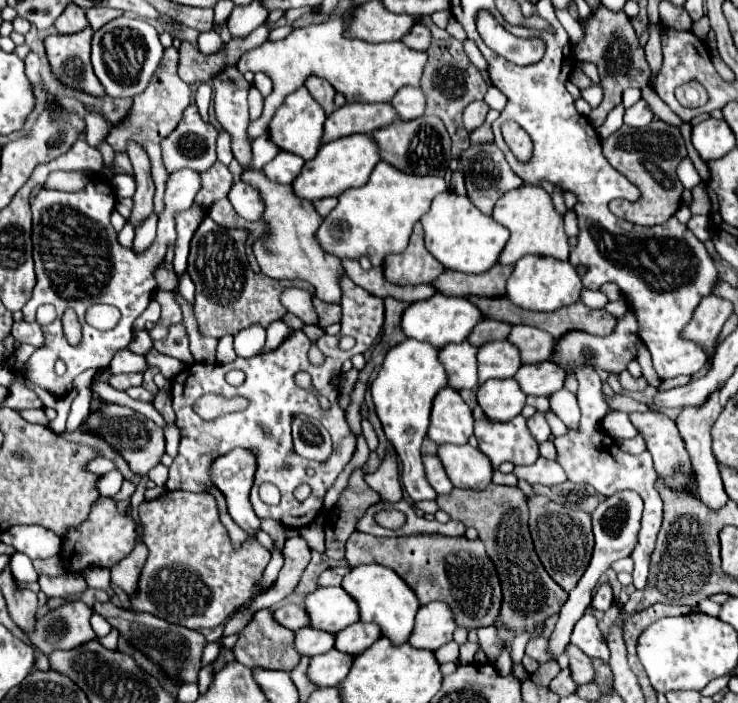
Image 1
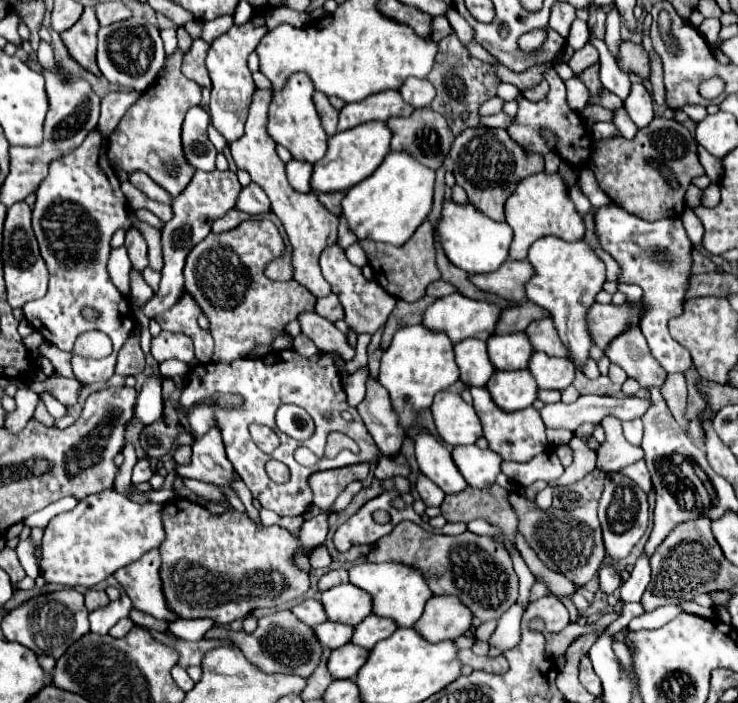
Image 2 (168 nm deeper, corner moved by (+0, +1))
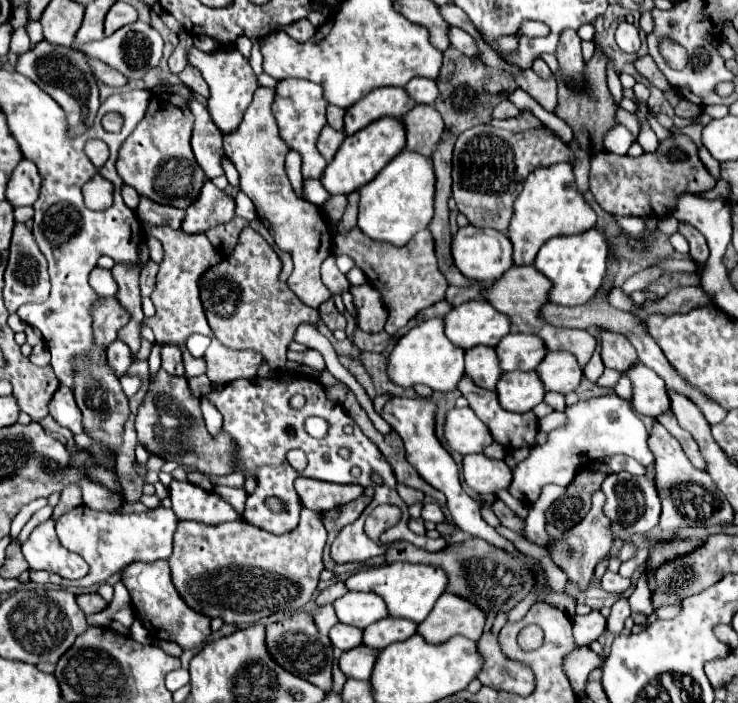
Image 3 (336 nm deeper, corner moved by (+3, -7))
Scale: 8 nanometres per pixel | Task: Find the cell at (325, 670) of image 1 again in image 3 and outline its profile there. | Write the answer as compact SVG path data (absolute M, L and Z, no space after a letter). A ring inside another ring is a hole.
M356 646L340 656L340 670L348 678L356 680L368 680L376 662L376 650L368 646Z

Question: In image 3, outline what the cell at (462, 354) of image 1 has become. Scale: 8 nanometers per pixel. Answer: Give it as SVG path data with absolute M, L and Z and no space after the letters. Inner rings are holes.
M490 346L468 348L464 360L466 360L466 376L470 376L476 386L486 390L496 388L502 370L498 368L498 356L494 348Z

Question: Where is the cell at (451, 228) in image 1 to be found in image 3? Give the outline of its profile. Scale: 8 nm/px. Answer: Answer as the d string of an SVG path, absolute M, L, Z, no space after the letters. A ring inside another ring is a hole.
M464 226L452 236L452 258L458 270L468 278L482 284L490 284L498 280L512 266L512 244L506 234L492 228L474 228Z

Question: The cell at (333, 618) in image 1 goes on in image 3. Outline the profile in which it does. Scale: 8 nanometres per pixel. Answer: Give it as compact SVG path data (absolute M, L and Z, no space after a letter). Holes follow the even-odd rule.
M346 592L332 606L342 624L350 624L360 630L388 616L384 600L372 592Z

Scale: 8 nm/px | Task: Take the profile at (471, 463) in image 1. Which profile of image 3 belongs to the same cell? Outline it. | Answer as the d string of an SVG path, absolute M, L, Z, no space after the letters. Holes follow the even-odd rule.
M470 454L462 460L464 482L478 494L494 494L500 488L508 488L512 472L504 460L492 460L484 454Z

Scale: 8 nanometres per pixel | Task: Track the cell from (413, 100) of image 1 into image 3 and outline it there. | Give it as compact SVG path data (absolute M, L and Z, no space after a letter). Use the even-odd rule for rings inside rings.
M412 78L406 88L408 96L416 102L416 104L426 104L426 106L432 106L436 96L438 96L438 88L436 88L436 82L434 80L428 80L428 78Z

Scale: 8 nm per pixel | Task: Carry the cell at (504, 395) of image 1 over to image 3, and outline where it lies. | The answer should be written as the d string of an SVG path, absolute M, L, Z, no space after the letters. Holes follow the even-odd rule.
M506 372L496 384L498 402L508 412L528 412L542 402L546 390L536 372Z

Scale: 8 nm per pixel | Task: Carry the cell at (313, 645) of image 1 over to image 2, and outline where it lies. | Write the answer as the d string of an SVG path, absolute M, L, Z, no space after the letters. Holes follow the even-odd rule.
M323 622L319 626L315 626L315 634L321 642L321 646L325 648L339 648L347 642L351 642L351 636L353 636L353 626L345 626L341 622Z

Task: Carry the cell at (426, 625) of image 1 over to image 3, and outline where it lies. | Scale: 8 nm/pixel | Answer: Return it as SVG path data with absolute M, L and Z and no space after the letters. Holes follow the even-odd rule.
M444 592L426 620L418 624L418 632L428 644L442 644L456 634L478 640L482 636L484 624L486 616L480 608L456 594Z

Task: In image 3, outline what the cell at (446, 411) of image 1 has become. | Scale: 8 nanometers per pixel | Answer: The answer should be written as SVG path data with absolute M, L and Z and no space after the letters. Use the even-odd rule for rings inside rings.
M452 408L446 412L444 438L452 450L464 456L482 452L494 442L490 430L478 420L478 416L470 408Z

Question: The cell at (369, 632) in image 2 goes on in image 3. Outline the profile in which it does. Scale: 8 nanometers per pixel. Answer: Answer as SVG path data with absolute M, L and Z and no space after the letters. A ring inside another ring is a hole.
M388 616L388 618L382 618L374 624L370 624L364 630L362 644L370 646L370 648L376 648L376 650L382 650L392 642L400 642L400 640L410 638L414 632L416 632L414 622L404 620L404 618L390 618Z

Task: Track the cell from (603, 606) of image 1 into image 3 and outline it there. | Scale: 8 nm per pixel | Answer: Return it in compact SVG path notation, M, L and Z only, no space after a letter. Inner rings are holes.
M606 572L600 580L602 588L606 592L614 592L614 594L622 594L628 586L630 586L630 580L628 578L622 578L620 574L612 574L612 572Z

